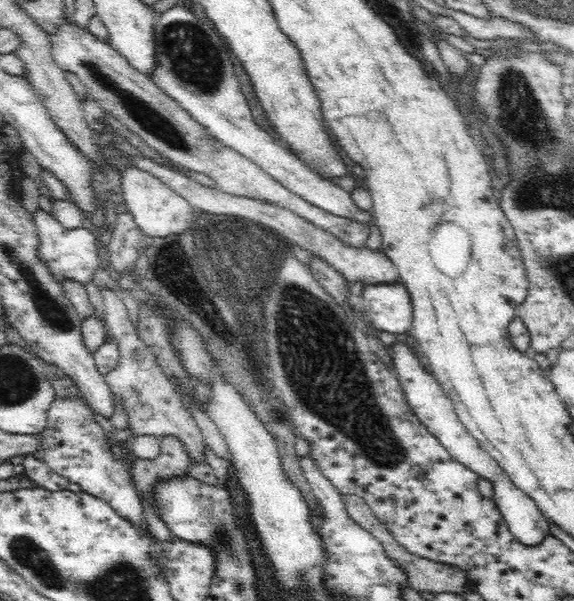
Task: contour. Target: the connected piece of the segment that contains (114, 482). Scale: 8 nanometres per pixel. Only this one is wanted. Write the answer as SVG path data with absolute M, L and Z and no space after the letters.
M56 395L50 410L48 410L46 428L40 434L41 443L38 450L44 452L42 459L56 474L64 476L70 483L80 485L82 491L85 491L88 495L101 497L106 503L112 504L113 508L118 510L122 517L132 518L138 525L142 525L142 528L149 530L148 524L144 519L141 498L139 498L137 491L133 488L131 474L128 472L125 464L114 458L112 453L113 447L109 439L110 435L95 421L93 416L92 408L79 396L58 398Z

